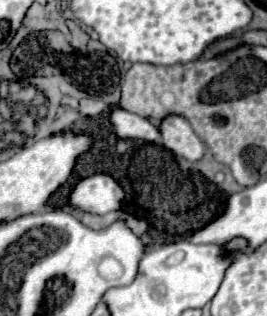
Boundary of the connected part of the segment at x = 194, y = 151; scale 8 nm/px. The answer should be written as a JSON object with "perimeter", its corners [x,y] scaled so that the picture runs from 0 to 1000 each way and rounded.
{"perimeter":[[[659,361],[622,367],[592,411],[607,430],[607,456],[652,487],[689,494],[697,506],[742,506],[772,475],[757,443],[719,411],[712,386],[682,367],[659,367]]]}

